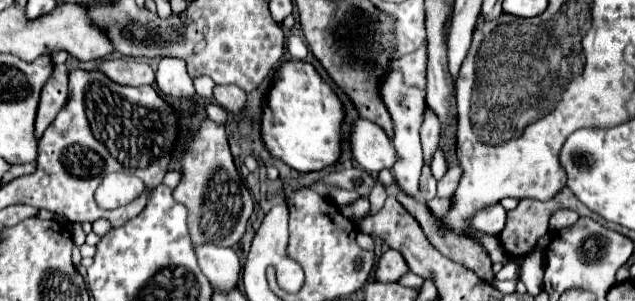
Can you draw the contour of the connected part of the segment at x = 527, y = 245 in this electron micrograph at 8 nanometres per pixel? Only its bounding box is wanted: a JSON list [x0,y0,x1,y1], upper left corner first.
[499,187,609,259]

